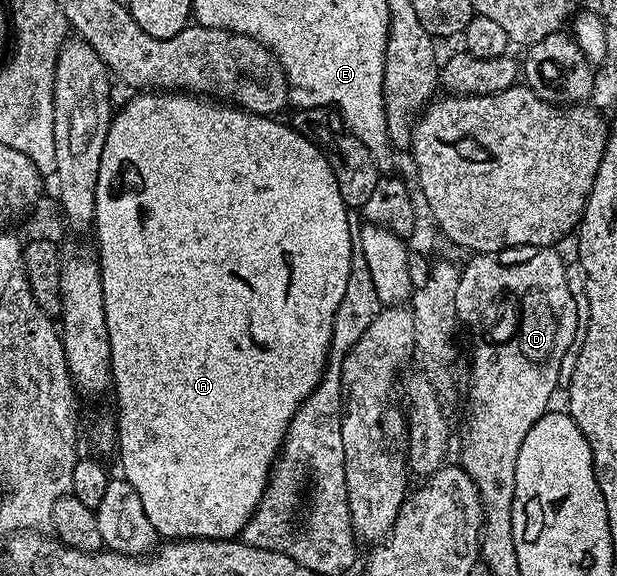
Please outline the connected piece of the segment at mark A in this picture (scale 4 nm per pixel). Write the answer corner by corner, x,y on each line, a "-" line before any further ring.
139,91
134,94
132,101
123,105
123,110
116,112
111,119
109,135
105,135
105,147
101,151
101,167
97,171
97,187
95,188
95,223
93,234
99,244
97,260
99,263
99,278
105,295
105,323
109,331
109,347
111,348
111,383
115,393
115,405
119,408
117,416
117,454
123,464
122,476
126,478
137,491
149,523
153,523
156,534
163,539
213,539
226,541
240,536
245,523
255,513
267,490
267,480
275,464
275,456
287,434
289,423
297,411
297,407
319,385
323,371
327,368
327,352
331,350
331,335
333,319
337,315
337,307
341,307
341,298
345,295
345,287
351,270
351,246
353,244
353,229
347,204
341,199
341,191
337,191
337,179
333,179
331,161
328,154
320,146
307,137
302,137
290,124
279,122
275,117
262,117
256,113
244,113
242,109
226,103
214,103
199,95
184,94
177,91

